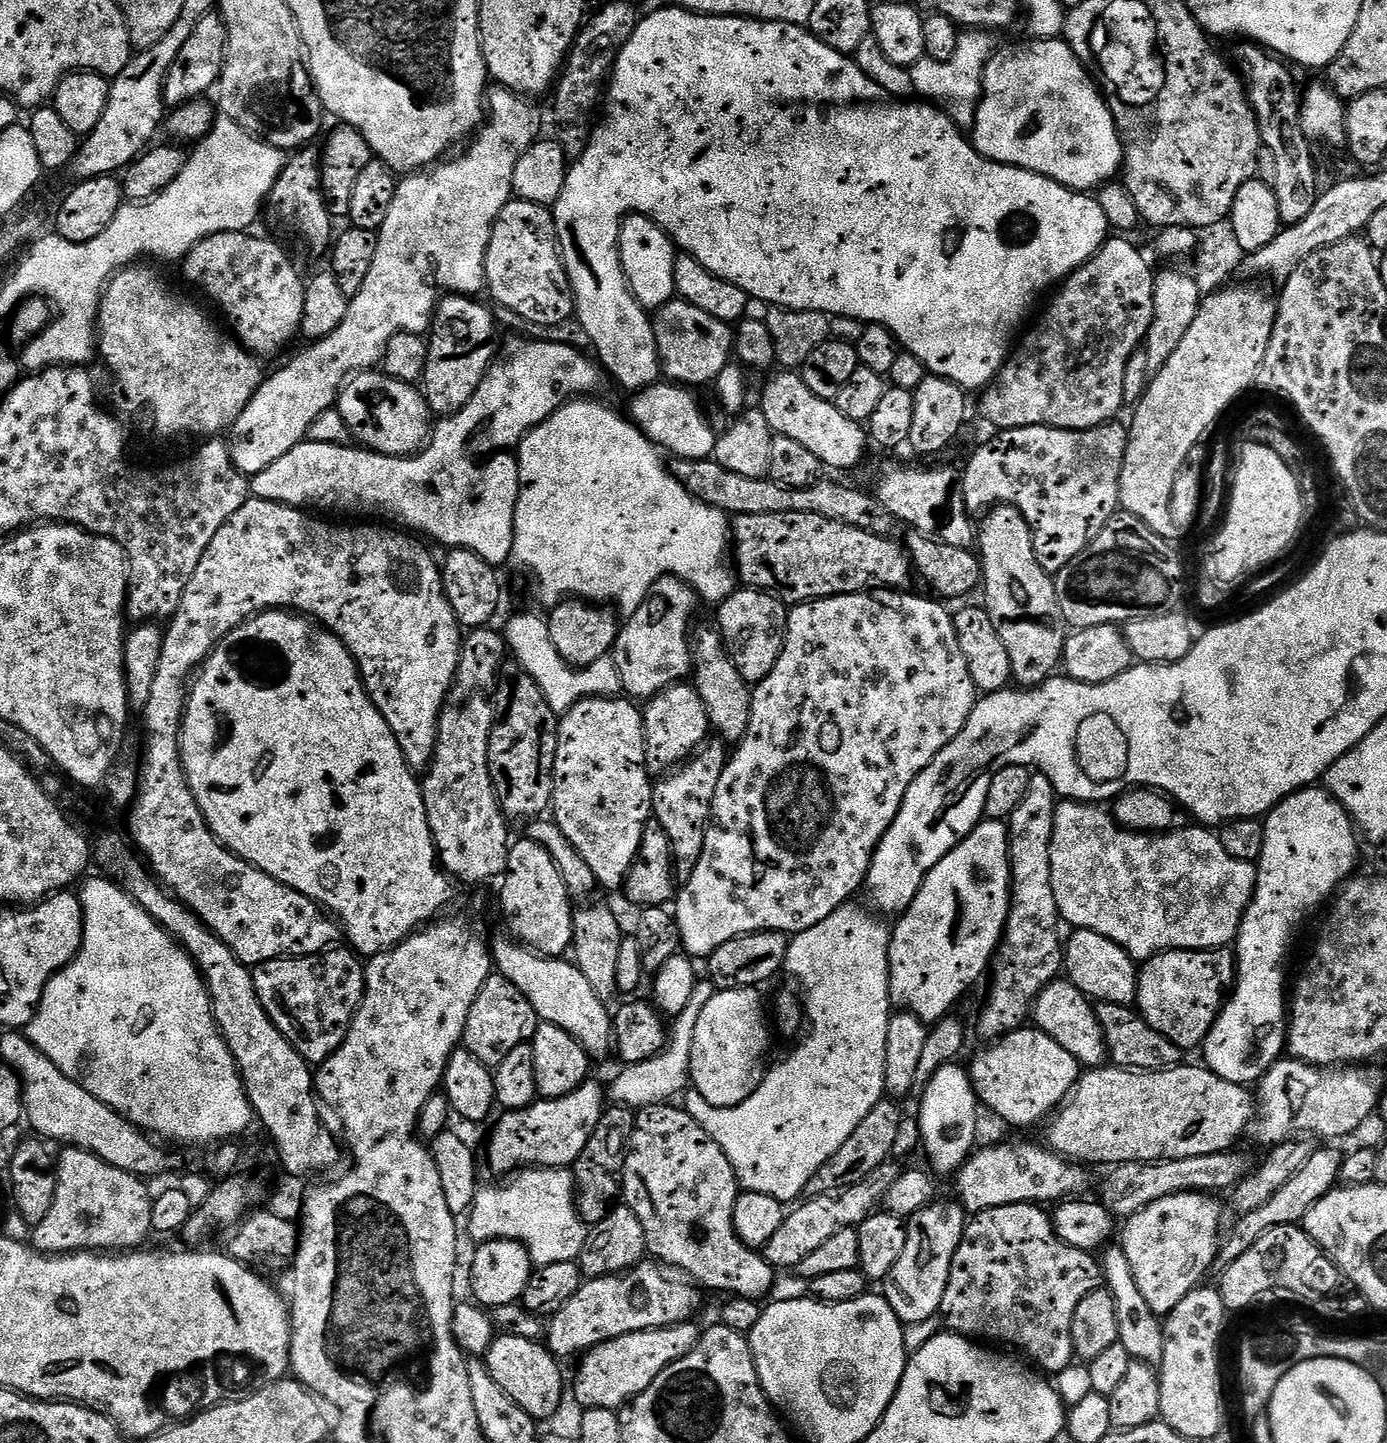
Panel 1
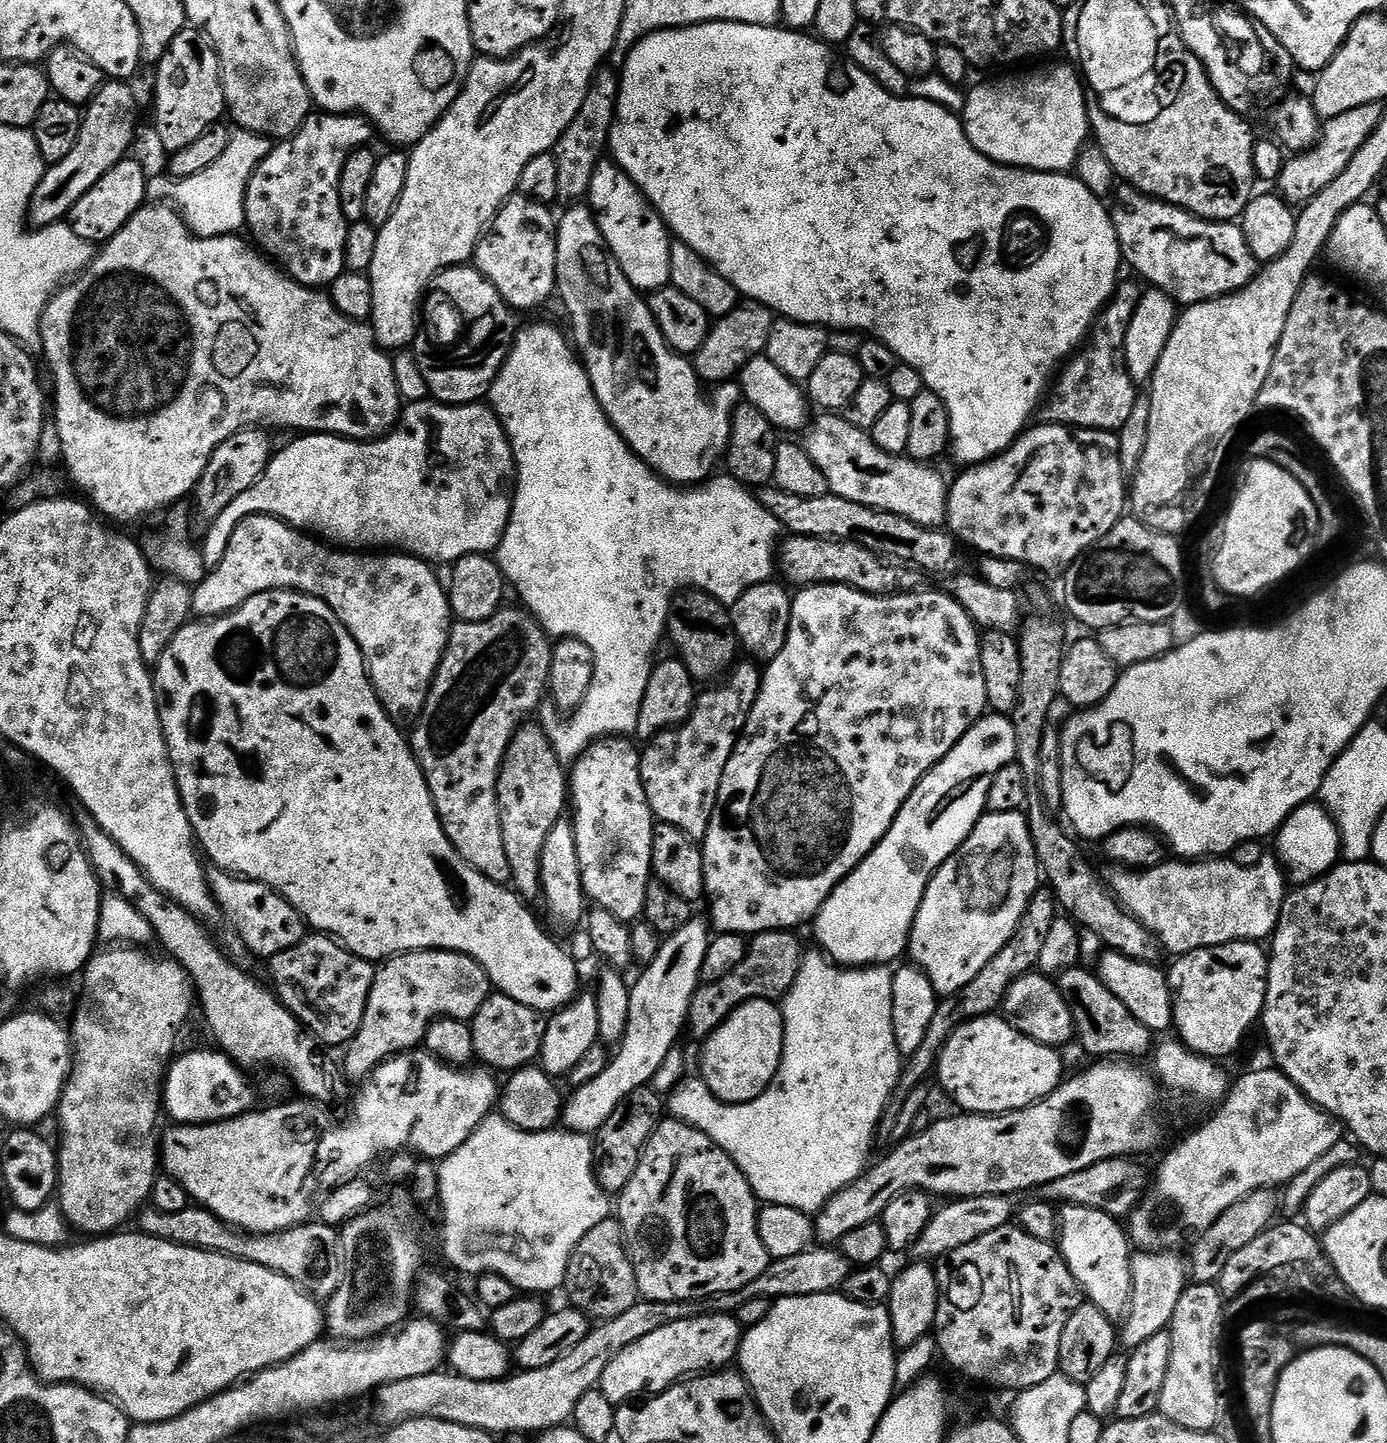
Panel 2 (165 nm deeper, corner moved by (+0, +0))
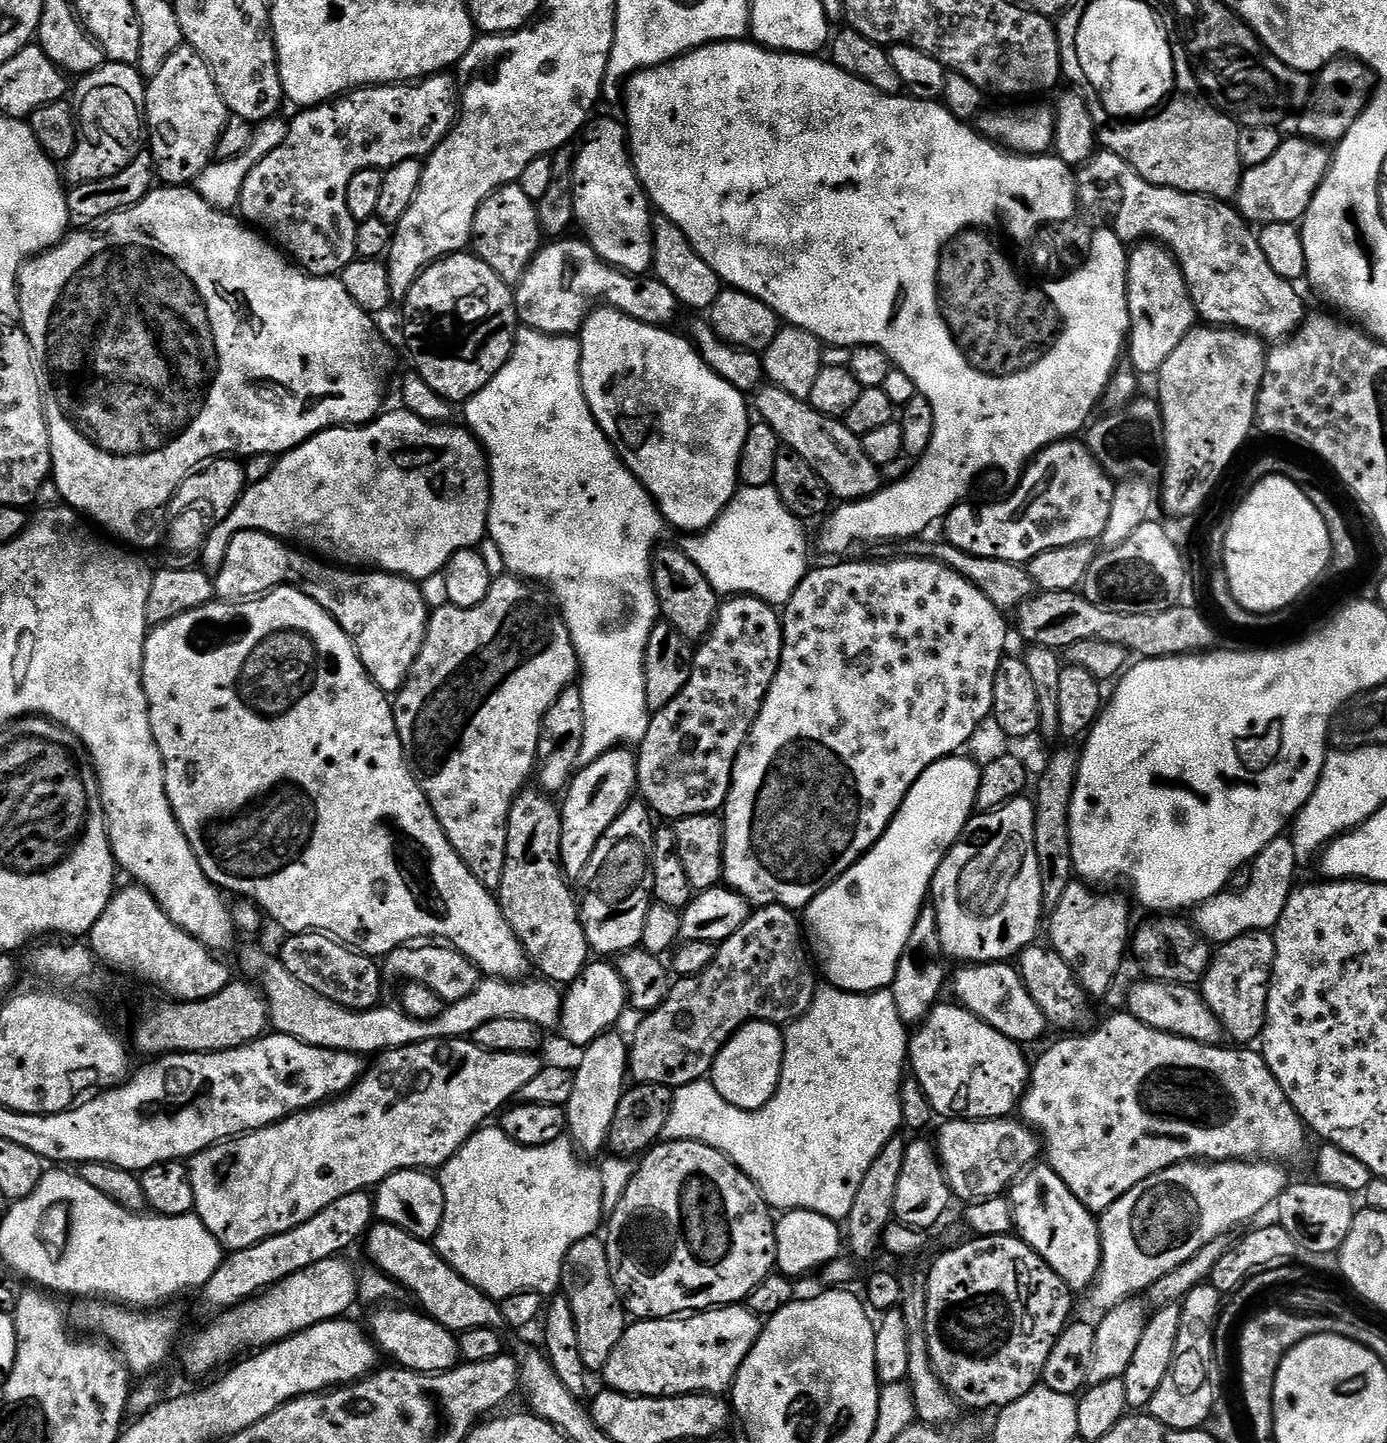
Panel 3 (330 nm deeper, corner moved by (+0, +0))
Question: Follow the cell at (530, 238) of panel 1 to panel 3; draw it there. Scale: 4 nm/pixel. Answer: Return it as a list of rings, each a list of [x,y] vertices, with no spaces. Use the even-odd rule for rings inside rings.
[[[519,183],[505,184],[497,192],[491,192],[486,198],[486,202],[482,202],[482,206],[478,210],[478,214],[474,218],[474,226],[472,227],[472,235],[474,237],[475,251],[482,257],[484,261],[506,281],[519,282],[523,278],[524,272],[532,265],[532,259],[542,247],[542,229],[540,227],[540,209],[537,201],[532,200],[528,196],[528,191],[520,187]]]

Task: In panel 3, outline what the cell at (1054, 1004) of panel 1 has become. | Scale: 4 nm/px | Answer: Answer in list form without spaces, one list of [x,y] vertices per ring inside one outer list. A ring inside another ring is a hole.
[[[1011,963],[972,964],[957,968],[960,969],[956,972],[955,999],[979,1020],[985,1020],[987,1024],[994,1026],[994,1030],[1021,1046],[1029,1046],[1028,1044],[1034,1043],[1044,1031],[1049,1031],[1050,1025],[1043,1010],[1038,1006],[1038,1002],[1034,1002],[1019,971]]]

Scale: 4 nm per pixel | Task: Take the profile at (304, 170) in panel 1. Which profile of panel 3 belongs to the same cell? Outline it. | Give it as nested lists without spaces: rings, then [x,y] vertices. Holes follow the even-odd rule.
[[[437,74],[425,76],[423,80],[415,82],[353,88],[351,92],[345,92],[343,96],[327,104],[317,104],[315,108],[297,111],[297,116],[291,117],[282,146],[270,150],[270,154],[266,154],[266,158],[262,158],[262,162],[258,162],[258,166],[254,166],[254,170],[248,175],[242,186],[239,215],[249,225],[265,233],[273,232],[268,234],[275,237],[283,251],[307,271],[317,275],[343,273],[344,267],[351,260],[357,259],[358,222],[350,214],[350,206],[346,202],[354,174],[367,168],[387,170],[403,160],[419,160],[431,156],[456,123],[461,99],[461,85],[456,85],[452,74]]]

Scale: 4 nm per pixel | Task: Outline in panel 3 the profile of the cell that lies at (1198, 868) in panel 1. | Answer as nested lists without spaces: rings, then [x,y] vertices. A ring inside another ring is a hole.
[[[1287,835],[1274,837],[1260,851],[1252,864],[1254,879],[1250,886],[1241,892],[1225,890],[1220,895],[1210,898],[1195,909],[1195,927],[1215,945],[1225,944],[1247,932],[1262,932],[1275,929],[1282,918],[1282,910],[1286,910],[1286,902],[1290,898],[1296,880],[1296,864],[1298,853],[1296,845]],[[1296,880],[1296,881],[1295,881]]]

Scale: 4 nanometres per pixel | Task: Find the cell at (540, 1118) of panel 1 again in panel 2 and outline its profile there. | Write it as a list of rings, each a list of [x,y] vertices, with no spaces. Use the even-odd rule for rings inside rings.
[[[693,918],[682,926],[682,930],[673,932],[661,943],[654,962],[650,962],[630,988],[630,1014],[626,1022],[624,1039],[615,1049],[608,1065],[586,1086],[575,1089],[567,1097],[562,1113],[562,1124],[569,1132],[595,1134],[614,1114],[618,1102],[634,1090],[651,1085],[655,1081],[662,1062],[677,1047],[680,1031],[685,1031],[688,1023],[690,1002],[702,981],[702,958],[706,958],[710,928],[700,918]]]

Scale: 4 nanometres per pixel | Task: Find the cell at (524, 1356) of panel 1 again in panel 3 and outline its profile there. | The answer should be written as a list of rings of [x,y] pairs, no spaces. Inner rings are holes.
[[[380,1306],[373,1311],[376,1313],[372,1316],[370,1335],[383,1353],[389,1352],[396,1359],[393,1361],[399,1367],[410,1368],[413,1372],[449,1372],[461,1363],[457,1333],[439,1324],[435,1318],[421,1314],[415,1307],[388,1307],[392,1306]]]

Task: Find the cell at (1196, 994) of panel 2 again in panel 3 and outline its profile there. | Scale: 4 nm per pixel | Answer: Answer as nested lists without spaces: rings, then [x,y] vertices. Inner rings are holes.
[[[1271,931],[1247,932],[1215,949],[1212,964],[1202,981],[1204,1000],[1214,1010],[1229,1037],[1236,1040],[1252,1040],[1264,1031],[1268,1017],[1268,994],[1272,986],[1272,977],[1276,966],[1276,937]]]

